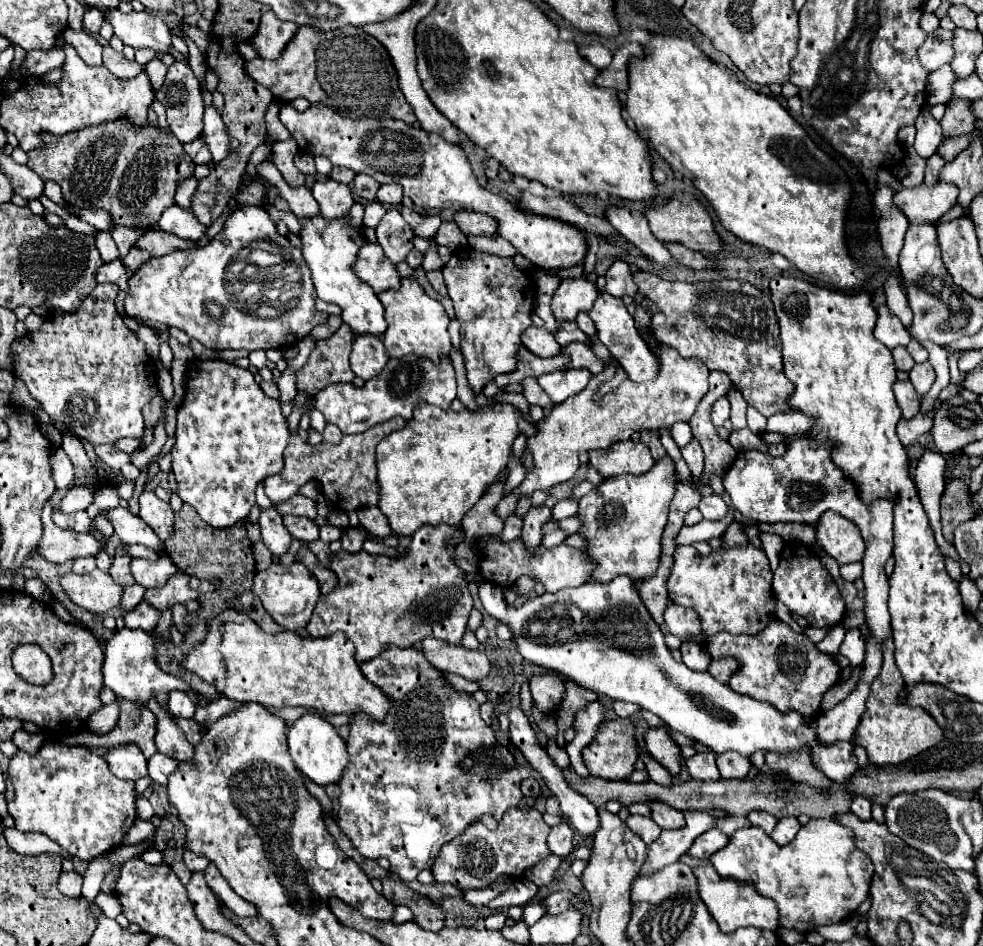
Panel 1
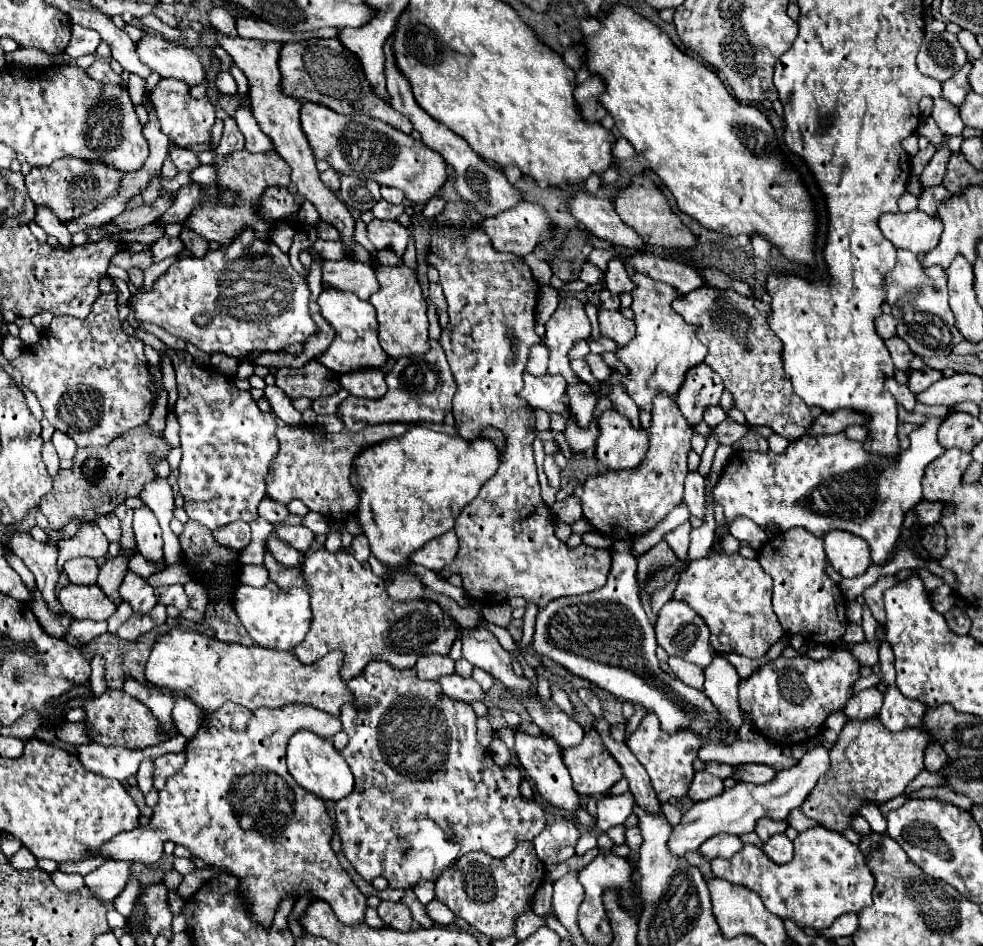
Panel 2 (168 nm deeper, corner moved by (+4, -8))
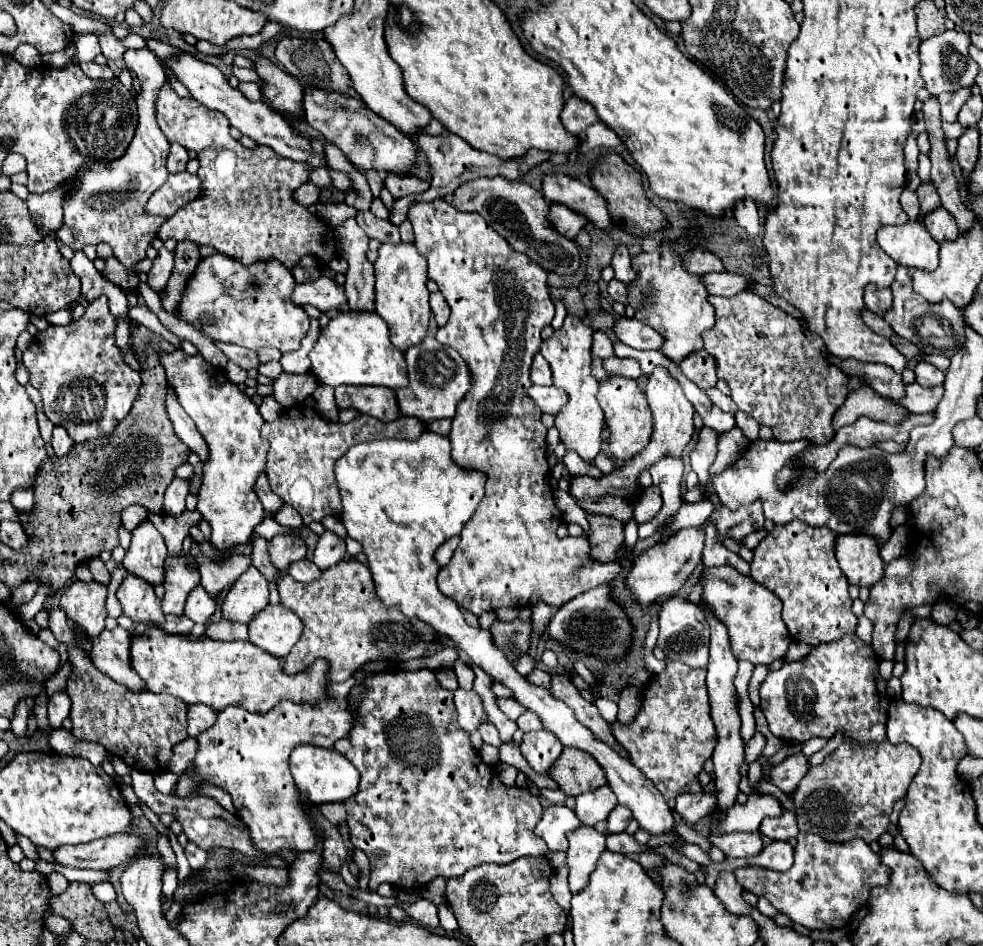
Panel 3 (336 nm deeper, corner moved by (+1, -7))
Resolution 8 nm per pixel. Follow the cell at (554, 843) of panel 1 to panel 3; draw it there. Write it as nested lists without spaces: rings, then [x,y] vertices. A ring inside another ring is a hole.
[[[551,805],[537,823],[535,835],[541,837],[551,851],[567,851],[567,833],[579,825],[581,821],[567,805]]]

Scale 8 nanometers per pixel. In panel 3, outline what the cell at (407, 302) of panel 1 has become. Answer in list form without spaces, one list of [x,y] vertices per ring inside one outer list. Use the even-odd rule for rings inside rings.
[[[397,243],[381,245],[379,259],[375,261],[375,311],[389,325],[391,343],[399,351],[407,351],[413,345],[419,345],[429,327],[429,289],[427,289],[427,259],[417,251],[415,243]]]

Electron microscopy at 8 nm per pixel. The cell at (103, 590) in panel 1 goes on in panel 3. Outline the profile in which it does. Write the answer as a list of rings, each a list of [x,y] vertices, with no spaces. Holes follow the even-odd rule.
[[[75,581],[65,589],[59,605],[75,625],[85,629],[87,635],[99,635],[105,629],[105,599],[107,585]]]

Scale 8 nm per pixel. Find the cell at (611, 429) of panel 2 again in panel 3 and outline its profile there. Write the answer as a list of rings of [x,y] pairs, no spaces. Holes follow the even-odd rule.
[[[609,375],[603,383],[599,383],[599,391],[597,391],[597,401],[605,413],[605,423],[609,425],[609,447],[611,453],[617,459],[631,459],[633,455],[637,455],[639,451],[645,449],[645,445],[651,439],[651,431],[653,431],[653,423],[651,423],[651,409],[647,403],[645,393],[639,389],[635,379],[629,377],[621,377],[621,375]]]

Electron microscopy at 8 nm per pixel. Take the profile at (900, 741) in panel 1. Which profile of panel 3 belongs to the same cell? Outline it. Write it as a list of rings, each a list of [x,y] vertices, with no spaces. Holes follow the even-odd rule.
[[[885,741],[879,747],[851,747],[851,743],[841,743],[821,765],[809,769],[791,795],[799,829],[815,833],[829,843],[845,843],[855,837],[867,843],[877,841],[889,831],[893,805],[905,797],[919,765],[921,755],[915,747],[895,747]]]

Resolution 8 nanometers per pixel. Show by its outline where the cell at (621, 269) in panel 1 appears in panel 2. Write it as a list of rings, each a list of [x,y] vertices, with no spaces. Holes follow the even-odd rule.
[[[614,258],[614,260],[608,262],[608,270],[606,270],[604,282],[606,282],[606,288],[608,288],[612,294],[616,294],[616,296],[634,290],[634,284],[632,284],[632,280],[630,280],[630,276],[628,276],[624,264],[622,264],[618,258]]]

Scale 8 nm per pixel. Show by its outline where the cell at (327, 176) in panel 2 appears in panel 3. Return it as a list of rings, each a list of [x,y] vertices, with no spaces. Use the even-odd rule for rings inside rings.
[[[319,167],[319,169],[313,169],[311,171],[311,179],[309,179],[313,185],[317,185],[317,187],[327,187],[327,185],[331,185],[331,179],[329,179],[329,171],[325,169],[325,167]]]

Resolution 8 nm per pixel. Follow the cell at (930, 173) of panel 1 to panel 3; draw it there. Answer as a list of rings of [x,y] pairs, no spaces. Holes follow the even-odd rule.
[[[939,207],[931,215],[927,215],[927,219],[923,223],[937,243],[953,241],[959,235],[959,231],[955,231],[955,223],[951,223],[951,215],[947,215],[947,211],[943,211],[943,207]]]

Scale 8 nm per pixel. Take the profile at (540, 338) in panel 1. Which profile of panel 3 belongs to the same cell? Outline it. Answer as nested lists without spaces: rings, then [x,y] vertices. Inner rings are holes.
[[[539,353],[535,355],[533,365],[531,365],[531,381],[533,381],[535,385],[553,385],[549,363],[547,363],[545,357],[539,355]]]

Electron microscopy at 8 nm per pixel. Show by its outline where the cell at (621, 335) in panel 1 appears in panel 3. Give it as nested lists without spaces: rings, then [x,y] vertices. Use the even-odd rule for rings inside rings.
[[[621,319],[615,325],[615,333],[617,337],[635,349],[659,349],[663,345],[663,335],[659,335],[655,329],[651,329],[649,325],[637,321],[637,319]]]

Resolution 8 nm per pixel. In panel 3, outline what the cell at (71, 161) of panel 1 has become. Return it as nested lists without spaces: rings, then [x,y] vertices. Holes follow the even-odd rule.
[[[63,185],[55,191],[49,191],[47,195],[29,195],[27,207],[31,213],[31,219],[43,233],[55,233],[59,229],[59,223],[63,221],[63,199],[65,191]]]

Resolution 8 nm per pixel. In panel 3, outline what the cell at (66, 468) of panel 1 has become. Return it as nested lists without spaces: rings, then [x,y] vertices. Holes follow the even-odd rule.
[[[39,409],[37,411],[37,421],[39,421],[39,433],[43,437],[43,441],[49,441],[51,439],[51,429],[53,429],[53,423],[47,419],[47,415]]]

